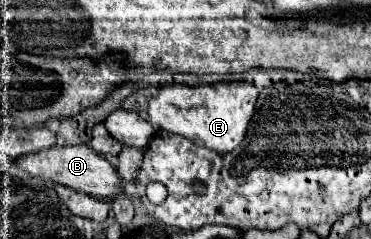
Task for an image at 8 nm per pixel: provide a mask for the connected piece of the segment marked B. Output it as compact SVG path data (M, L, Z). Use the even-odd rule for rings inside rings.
M53 146L49 150L41 150L37 154L29 154L17 162L19 168L29 172L31 176L41 176L43 180L51 180L55 184L63 184L73 188L81 194L101 198L101 200L115 200L123 192L123 180L117 168L99 152L91 150L89 146Z

